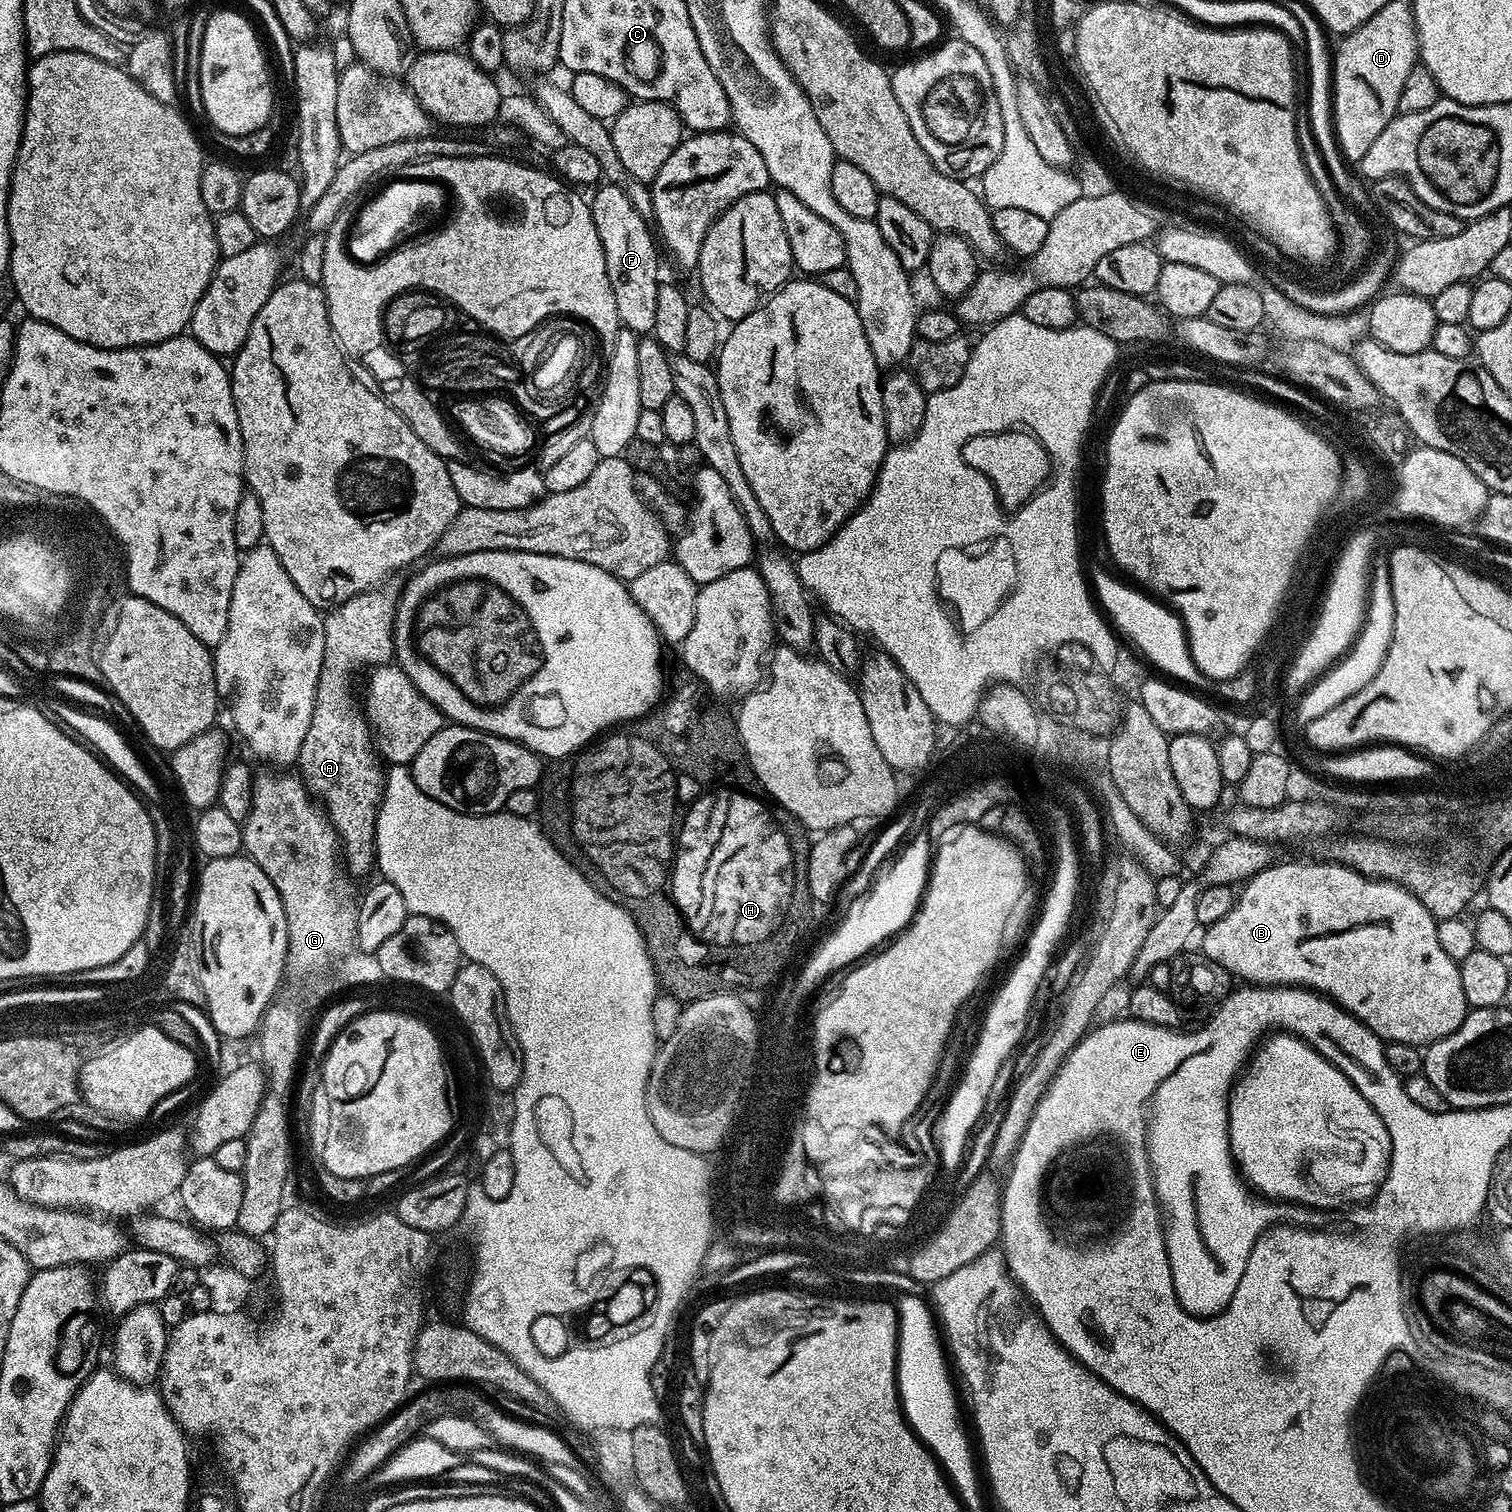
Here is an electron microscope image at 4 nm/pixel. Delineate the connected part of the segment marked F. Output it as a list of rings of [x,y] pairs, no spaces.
[[[604,182],[593,192],[596,193],[590,196],[590,207],[602,250],[606,254],[606,274],[610,274],[610,290],[614,290],[618,318],[621,325],[631,332],[651,333],[658,307],[658,286],[662,283],[660,260],[656,257],[657,237],[649,221],[638,214],[634,202],[626,196],[626,190]]]

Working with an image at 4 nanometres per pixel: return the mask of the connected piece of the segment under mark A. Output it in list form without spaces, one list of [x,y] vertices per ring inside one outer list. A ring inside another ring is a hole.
[[[389,578],[383,584],[371,588],[369,592],[360,592],[354,598],[350,598],[346,602],[337,604],[323,617],[324,622],[324,661],[322,662],[322,670],[318,678],[318,690],[316,691],[316,701],[314,702],[314,718],[310,718],[310,730],[306,730],[306,738],[302,738],[302,746],[300,747],[300,759],[298,761],[298,772],[302,777],[305,786],[313,797],[318,798],[322,805],[323,811],[326,813],[328,820],[332,824],[332,829],[336,831],[336,839],[339,847],[342,849],[342,860],[348,868],[356,876],[364,876],[368,871],[373,871],[376,863],[376,819],[378,818],[378,810],[380,809],[380,800],[384,796],[384,778],[386,775],[385,769],[380,769],[382,765],[381,757],[378,755],[374,747],[374,737],[368,727],[368,722],[365,713],[362,711],[361,705],[352,697],[352,679],[355,678],[356,672],[371,670],[380,667],[381,664],[387,664],[393,659],[396,647],[392,641],[392,631],[396,625],[396,606],[400,599],[402,591],[401,581],[396,581],[396,578]]]

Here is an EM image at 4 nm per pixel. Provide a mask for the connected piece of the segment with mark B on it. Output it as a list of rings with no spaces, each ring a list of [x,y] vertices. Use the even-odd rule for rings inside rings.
[[[1277,862],[1272,867],[1262,870],[1258,875],[1252,877],[1243,885],[1244,889],[1239,889],[1236,897],[1236,905],[1230,910],[1230,914],[1226,914],[1226,918],[1221,918],[1219,922],[1207,925],[1203,929],[1204,932],[1204,947],[1202,952],[1213,961],[1214,964],[1225,969],[1229,977],[1236,978],[1241,976],[1241,981],[1247,982],[1252,986],[1295,986],[1297,988],[1310,988],[1314,992],[1319,992],[1320,995],[1328,997],[1340,1005],[1341,1008],[1346,1009],[1354,1018],[1358,1018],[1364,1023],[1375,1036],[1379,1036],[1381,1041],[1387,1042],[1393,1040],[1394,1042],[1402,1042],[1403,1044],[1414,1044],[1417,1046],[1427,1046],[1436,1040],[1440,1040],[1446,1034],[1454,1034],[1454,1030],[1458,1030],[1458,1026],[1462,1026],[1465,1016],[1468,1015],[1470,1009],[1466,1002],[1466,994],[1462,994],[1462,984],[1459,972],[1459,965],[1457,961],[1450,958],[1450,954],[1446,954],[1446,950],[1442,950],[1442,946],[1438,946],[1438,934],[1436,932],[1436,917],[1430,914],[1430,910],[1426,910],[1426,906],[1422,906],[1422,902],[1418,902],[1418,898],[1410,890],[1406,890],[1400,884],[1391,884],[1388,880],[1381,880],[1370,876],[1364,876],[1361,872],[1355,872],[1354,869],[1348,867],[1347,864],[1338,864],[1335,862],[1323,862],[1324,864],[1283,864]]]

